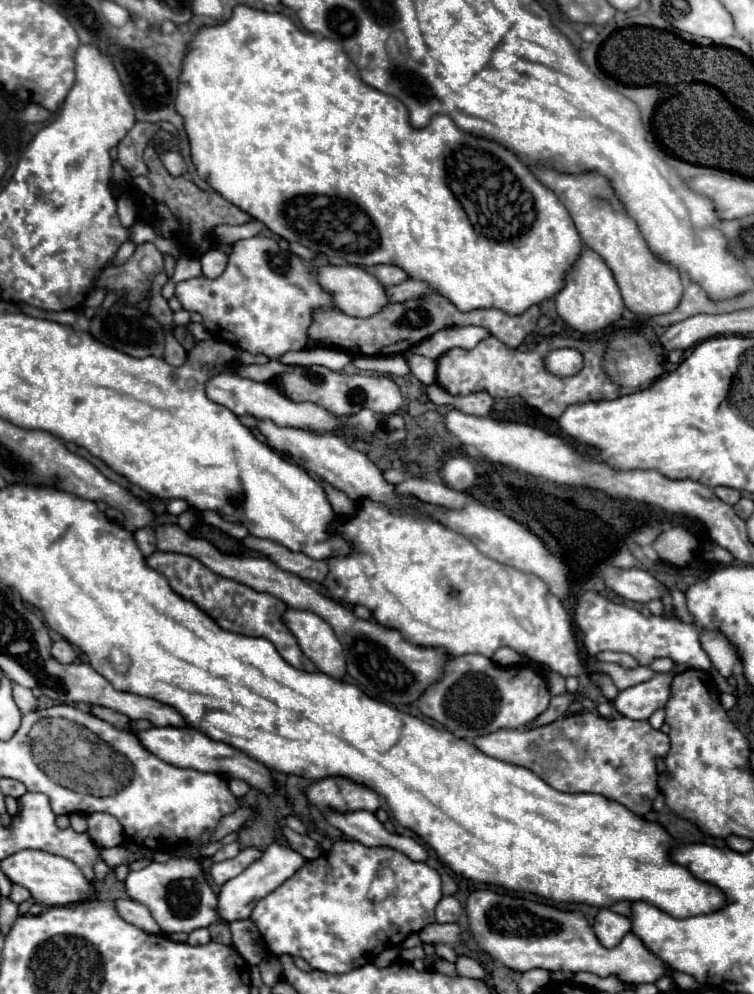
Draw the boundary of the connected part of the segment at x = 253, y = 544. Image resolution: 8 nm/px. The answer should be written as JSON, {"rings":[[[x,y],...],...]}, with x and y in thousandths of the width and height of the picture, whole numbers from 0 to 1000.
{"rings":[[[328,538],[322,542],[322,548],[349,556],[354,562],[359,562],[367,570],[373,570],[381,576],[389,576],[399,582],[412,582],[426,587],[434,578],[434,564],[431,562],[412,562],[405,556],[389,556],[383,552],[378,552],[375,548],[357,544],[357,542],[344,542],[336,538]]]}

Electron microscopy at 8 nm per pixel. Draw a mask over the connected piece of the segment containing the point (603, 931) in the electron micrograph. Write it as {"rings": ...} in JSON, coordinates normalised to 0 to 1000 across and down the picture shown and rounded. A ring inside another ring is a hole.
{"rings":[[[797,914],[789,923],[786,937],[797,951],[816,953],[837,937],[837,927],[821,919],[813,919],[810,914]]]}

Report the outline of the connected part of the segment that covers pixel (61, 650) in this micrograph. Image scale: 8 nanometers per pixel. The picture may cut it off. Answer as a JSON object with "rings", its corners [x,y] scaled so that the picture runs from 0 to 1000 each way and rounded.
{"rings":[[[78,643],[68,649],[68,659],[78,665],[78,667],[97,667],[102,665],[102,657],[97,655],[97,651],[86,645],[86,643]]]}

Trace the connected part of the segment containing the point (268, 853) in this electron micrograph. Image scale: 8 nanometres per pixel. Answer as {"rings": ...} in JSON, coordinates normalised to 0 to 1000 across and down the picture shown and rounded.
{"rings":[[[359,848],[351,856],[349,862],[344,866],[338,866],[336,870],[330,870],[322,878],[317,878],[314,882],[304,884],[290,898],[290,908],[288,908],[288,919],[296,927],[306,929],[306,927],[320,927],[320,925],[330,925],[336,912],[341,910],[344,904],[349,904],[351,900],[357,900],[359,896],[365,896],[375,886],[381,886],[383,882],[389,882],[389,878],[405,868],[405,864],[389,856],[386,852],[375,852],[367,848]]]}

